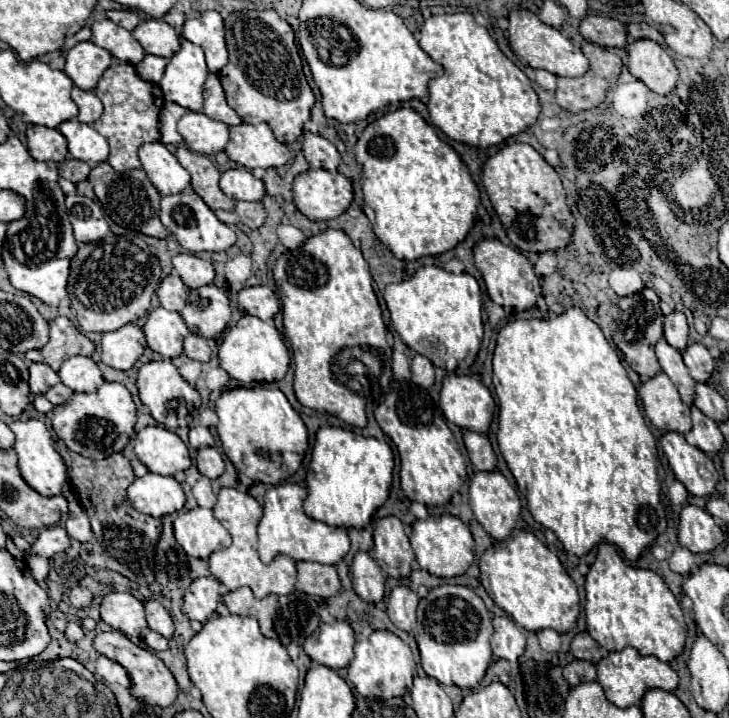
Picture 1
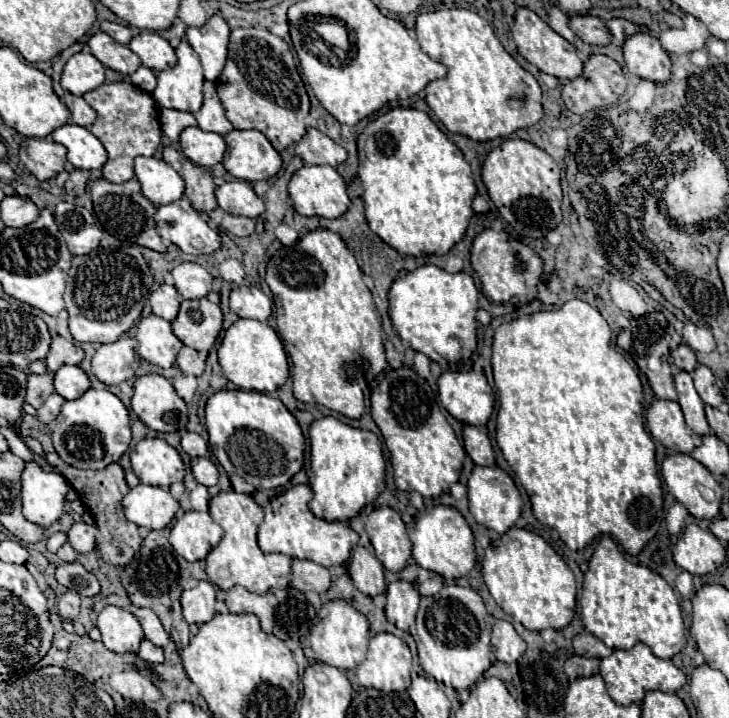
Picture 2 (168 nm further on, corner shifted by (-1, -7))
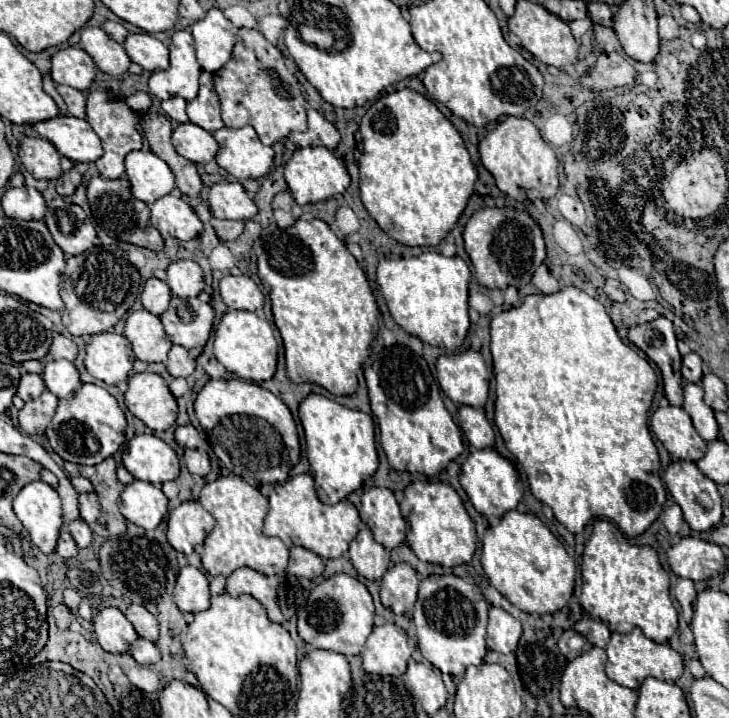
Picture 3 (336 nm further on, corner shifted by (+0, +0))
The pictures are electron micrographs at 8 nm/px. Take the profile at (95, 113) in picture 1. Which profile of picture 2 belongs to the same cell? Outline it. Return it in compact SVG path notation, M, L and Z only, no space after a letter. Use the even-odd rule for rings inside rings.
M64 92L62 100L64 100L66 108L70 110L70 120L72 120L74 124L84 126L84 128L88 128L88 126L94 124L96 112L84 102L82 96L74 96L74 94L70 94L70 92Z

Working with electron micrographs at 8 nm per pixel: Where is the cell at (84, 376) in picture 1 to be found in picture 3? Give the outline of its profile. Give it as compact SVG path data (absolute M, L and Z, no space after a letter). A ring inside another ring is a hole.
M67 359L49 361L43 371L43 381L45 381L47 389L51 393L55 393L57 397L71 397L81 387L79 371Z

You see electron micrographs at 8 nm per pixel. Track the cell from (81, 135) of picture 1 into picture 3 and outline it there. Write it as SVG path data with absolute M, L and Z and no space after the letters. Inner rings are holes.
M59 115L55 119L35 123L33 127L43 139L51 141L63 157L71 159L73 163L91 163L103 155L99 135L85 119Z

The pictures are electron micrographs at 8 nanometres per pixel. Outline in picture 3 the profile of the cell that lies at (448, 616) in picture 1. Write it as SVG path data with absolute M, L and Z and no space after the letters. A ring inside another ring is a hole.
M443 575L437 581L423 579L419 583L419 599L415 603L415 613L413 613L413 621L415 621L415 627L417 627L417 645L419 645L419 651L441 673L453 675L453 677L463 677L465 669L469 665L481 665L483 657L487 653L487 645L485 645L487 611L489 611L489 603L483 599L481 589L475 587L475 585L471 585L471 583L467 583L467 581L463 581L461 577Z

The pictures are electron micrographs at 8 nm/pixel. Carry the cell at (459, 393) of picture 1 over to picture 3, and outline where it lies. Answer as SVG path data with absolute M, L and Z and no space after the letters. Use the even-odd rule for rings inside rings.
M463 351L437 359L437 379L443 393L457 405L483 409L489 397L489 375L481 353Z

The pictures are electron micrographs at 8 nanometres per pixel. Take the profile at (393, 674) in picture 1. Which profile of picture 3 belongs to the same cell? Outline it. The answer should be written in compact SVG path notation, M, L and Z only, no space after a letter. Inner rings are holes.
M385 623L381 627L373 627L365 651L361 653L363 669L371 675L403 675L407 669L407 661L411 657L411 649L407 643L407 635L395 623Z

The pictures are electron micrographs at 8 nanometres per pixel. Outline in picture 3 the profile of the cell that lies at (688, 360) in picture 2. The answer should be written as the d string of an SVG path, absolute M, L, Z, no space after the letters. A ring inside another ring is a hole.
M687 353L683 355L683 365L681 365L681 373L685 377L685 381L691 383L699 383L703 377L703 361L697 353Z

